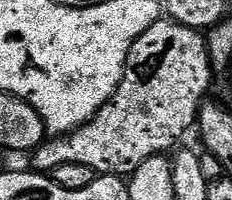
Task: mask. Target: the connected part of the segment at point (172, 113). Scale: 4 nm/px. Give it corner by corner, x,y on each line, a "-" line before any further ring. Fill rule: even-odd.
162,16
158,22
151,24
151,28
147,28
147,32
143,32
143,36
139,36
139,40
131,48
125,74
107,104
103,104
96,116
79,129
42,142
32,151
32,169
51,172
63,164
83,164
83,168
91,168
99,176
131,176
137,171
139,164
143,164
148,158
168,155
178,145
176,142
184,136
185,130
197,126
197,116
206,101
205,93
208,92
213,77
215,71
213,61
209,58
206,35
200,30
183,28
183,24
175,24
167,16

